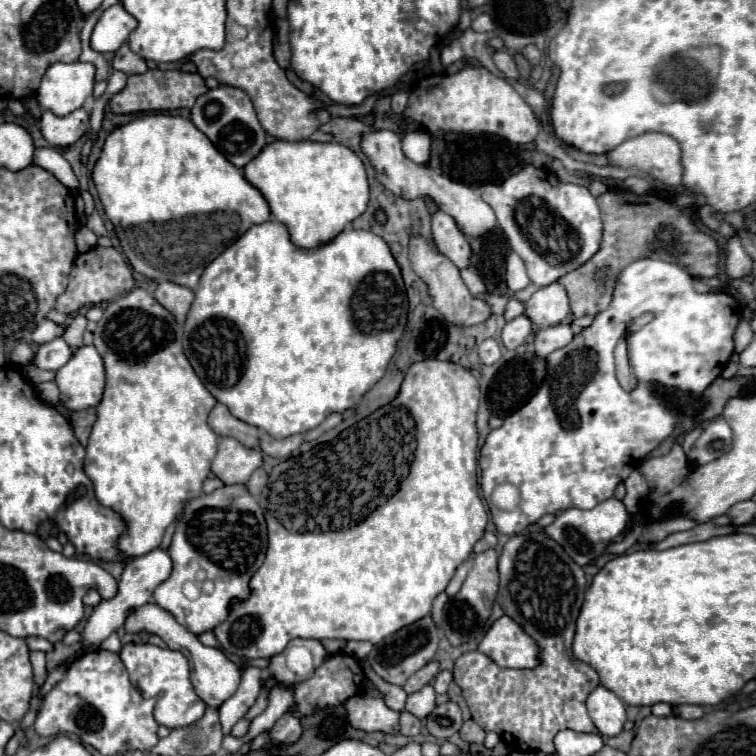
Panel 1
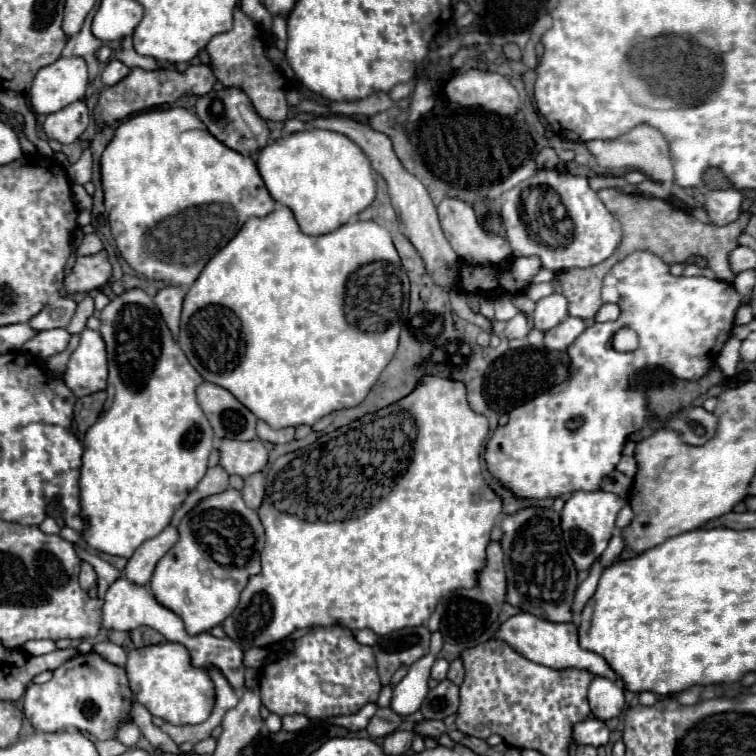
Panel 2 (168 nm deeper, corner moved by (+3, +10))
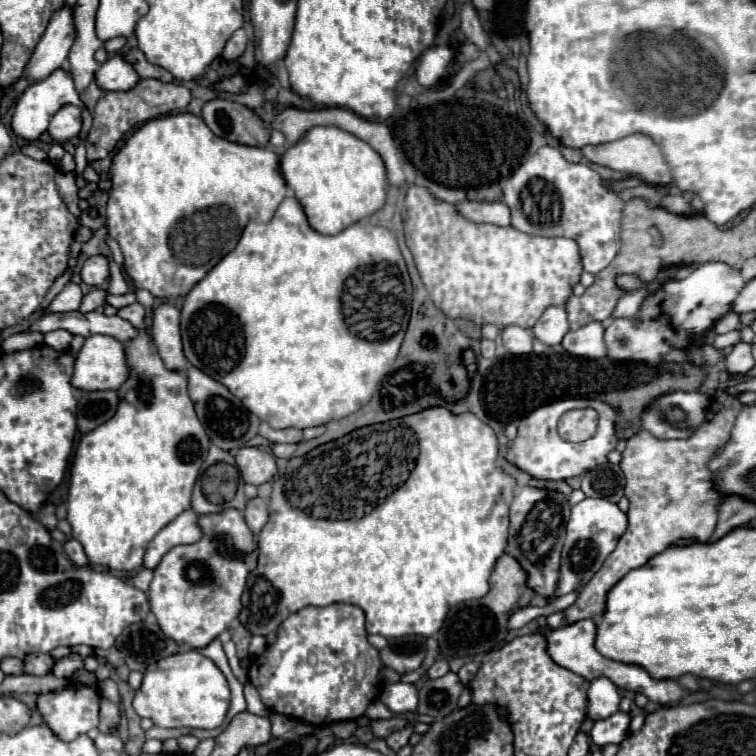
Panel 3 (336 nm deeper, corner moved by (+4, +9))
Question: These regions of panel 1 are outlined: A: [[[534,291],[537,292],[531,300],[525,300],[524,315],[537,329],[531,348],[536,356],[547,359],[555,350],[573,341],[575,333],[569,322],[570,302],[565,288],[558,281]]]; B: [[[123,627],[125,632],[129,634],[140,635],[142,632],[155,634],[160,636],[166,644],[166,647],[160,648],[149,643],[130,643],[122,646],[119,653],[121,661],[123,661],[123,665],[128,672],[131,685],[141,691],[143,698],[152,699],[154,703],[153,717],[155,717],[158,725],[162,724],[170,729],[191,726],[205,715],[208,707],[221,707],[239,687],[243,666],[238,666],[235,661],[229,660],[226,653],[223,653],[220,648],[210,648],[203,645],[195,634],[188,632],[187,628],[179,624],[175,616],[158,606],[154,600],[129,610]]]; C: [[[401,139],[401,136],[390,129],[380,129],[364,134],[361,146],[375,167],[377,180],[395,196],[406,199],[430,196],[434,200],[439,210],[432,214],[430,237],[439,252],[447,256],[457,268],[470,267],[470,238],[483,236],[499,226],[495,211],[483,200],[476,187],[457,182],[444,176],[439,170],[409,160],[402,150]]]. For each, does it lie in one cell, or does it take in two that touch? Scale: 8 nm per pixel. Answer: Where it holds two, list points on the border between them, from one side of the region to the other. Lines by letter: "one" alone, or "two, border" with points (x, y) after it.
A: two, border (568, 322), (563, 321), (537, 329)
B: two, border (166, 647), (177, 650), (186, 659), (188, 662), (189, 678), (194, 692), (207, 707)
C: two, border (439, 209), (448, 213), (469, 238)

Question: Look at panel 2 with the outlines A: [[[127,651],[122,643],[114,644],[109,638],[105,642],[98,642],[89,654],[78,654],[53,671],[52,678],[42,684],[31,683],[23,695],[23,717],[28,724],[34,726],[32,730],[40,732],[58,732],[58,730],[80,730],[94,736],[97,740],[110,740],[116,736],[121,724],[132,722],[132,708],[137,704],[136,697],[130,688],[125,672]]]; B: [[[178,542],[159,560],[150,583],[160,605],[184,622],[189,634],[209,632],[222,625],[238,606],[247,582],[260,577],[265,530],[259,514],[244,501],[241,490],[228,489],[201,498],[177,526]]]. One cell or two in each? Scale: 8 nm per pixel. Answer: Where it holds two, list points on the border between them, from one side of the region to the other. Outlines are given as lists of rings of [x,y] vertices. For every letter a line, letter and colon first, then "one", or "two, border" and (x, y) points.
A: two, border (92, 651), (99, 653), (110, 662), (124, 667)
B: one

